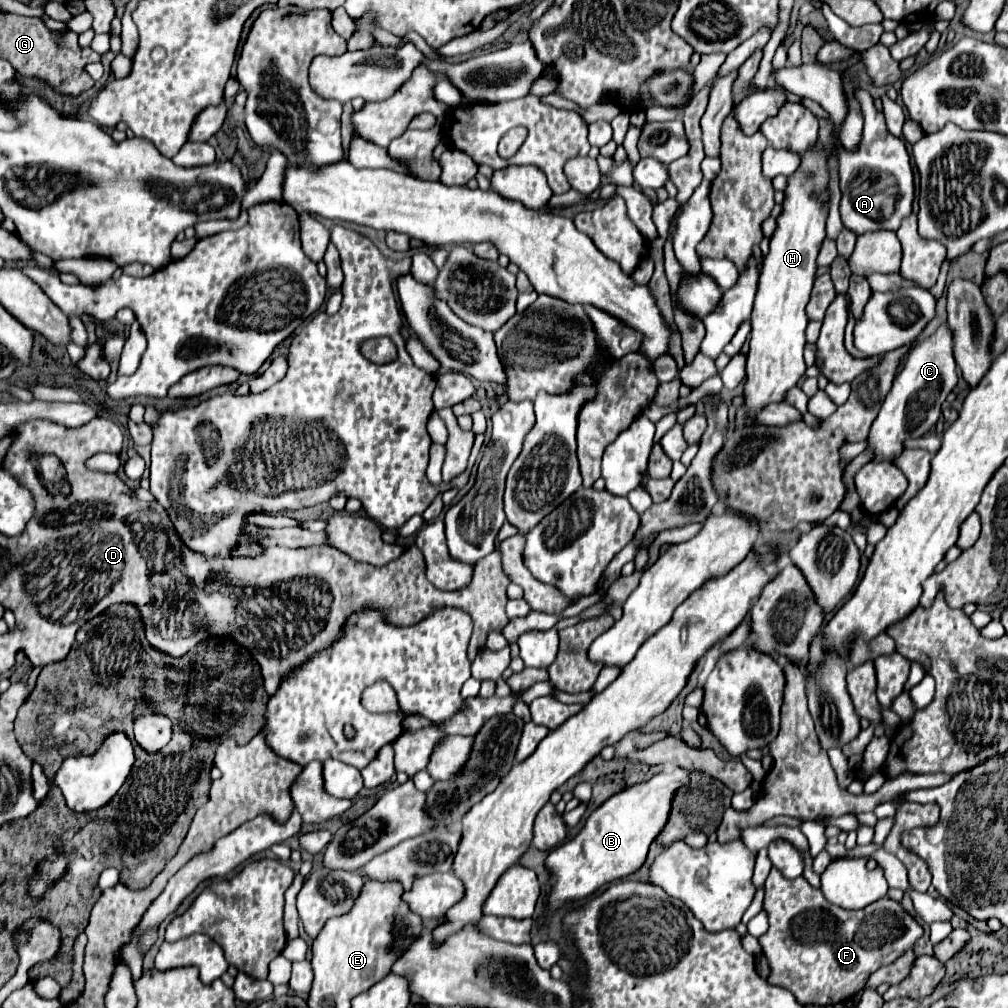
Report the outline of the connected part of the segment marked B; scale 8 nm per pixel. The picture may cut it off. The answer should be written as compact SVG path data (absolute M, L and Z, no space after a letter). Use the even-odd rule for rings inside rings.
M675 768L671 772L659 772L647 782L625 788L599 806L573 840L553 848L545 864L557 876L557 880L551 890L545 918L565 902L587 898L607 882L621 880L641 868L651 842L663 832L669 820L677 790L683 786L689 786L689 772L685 768Z

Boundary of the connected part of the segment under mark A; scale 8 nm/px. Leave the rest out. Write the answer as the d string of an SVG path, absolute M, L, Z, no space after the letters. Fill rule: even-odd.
M857 90L857 100L863 110L865 128L863 140L855 154L839 156L839 178L841 178L841 222L847 230L861 236L863 232L875 230L897 230L899 222L911 214L915 186L913 186L913 170L909 162L909 154L905 150L905 142L895 138L885 128L885 118L875 110L873 98L865 90ZM889 198L889 206L885 200Z

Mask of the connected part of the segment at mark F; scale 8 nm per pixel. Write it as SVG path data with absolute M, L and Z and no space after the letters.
M775 866L765 880L763 910L769 918L769 930L759 938L759 944L763 948L763 954L769 956L769 982L791 990L801 1006L827 1006L853 998L857 992L863 990L875 970L891 964L895 958L899 958L899 954L903 954L903 950L913 948L913 944L923 936L923 928L911 916L907 916L899 902L893 902L891 898L879 898L863 910L843 910L839 906L829 904L823 892L813 888L803 876L797 880L787 880L779 874Z

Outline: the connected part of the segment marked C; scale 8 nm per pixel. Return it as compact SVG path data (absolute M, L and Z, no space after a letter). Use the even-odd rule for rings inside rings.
M941 324L935 334L919 340L901 372L893 380L893 388L887 394L877 420L871 426L869 432L869 448L875 450L877 460L895 460L903 452L903 440L907 438L919 438L925 432L929 432L935 422L939 420L941 406L947 398L947 394L957 384L957 364L953 360L953 334L947 324Z

